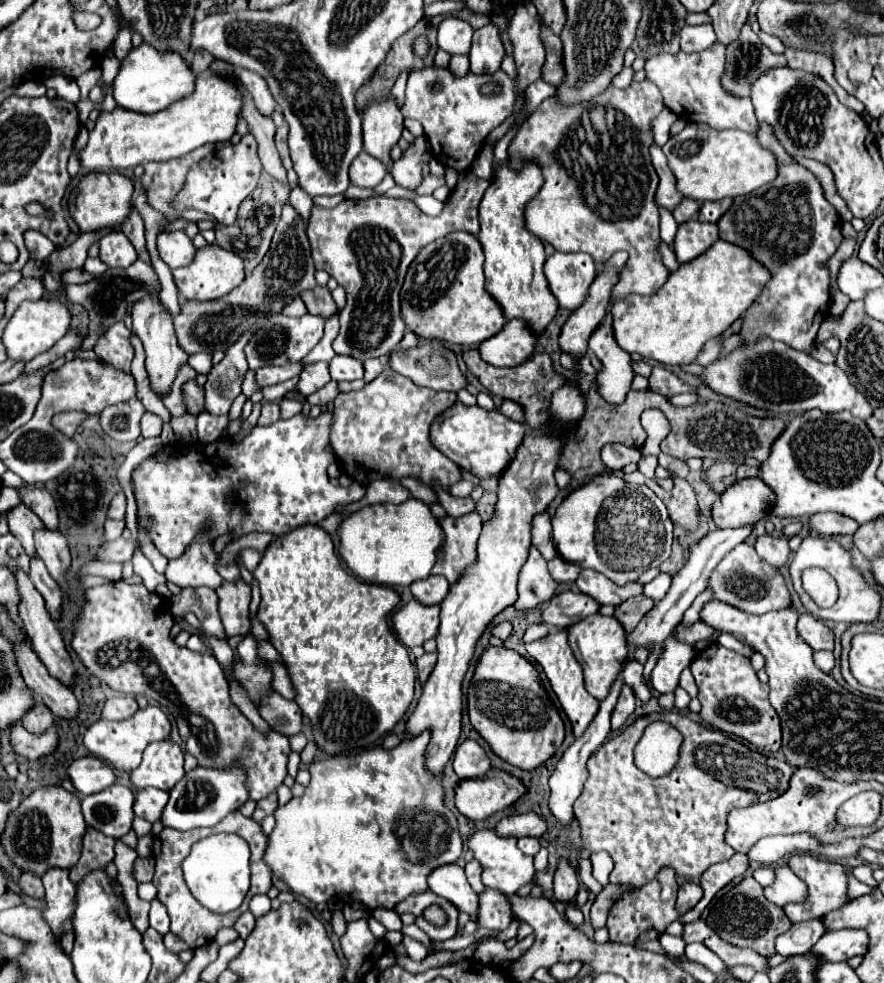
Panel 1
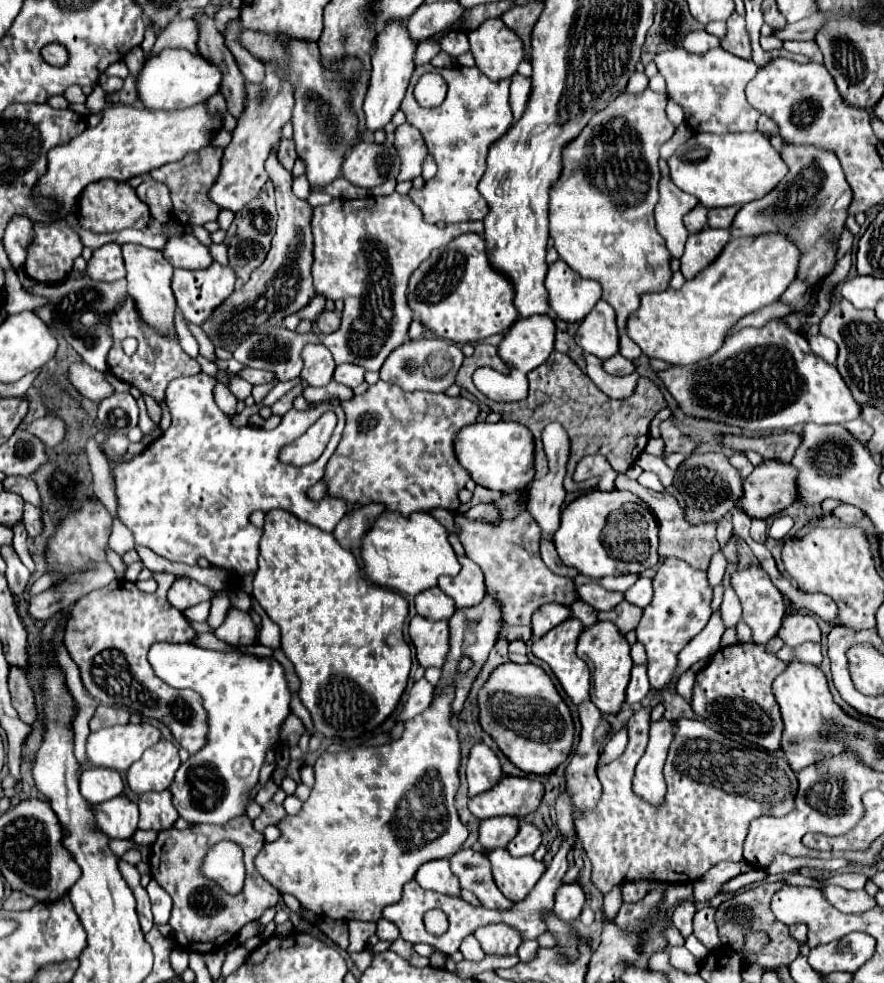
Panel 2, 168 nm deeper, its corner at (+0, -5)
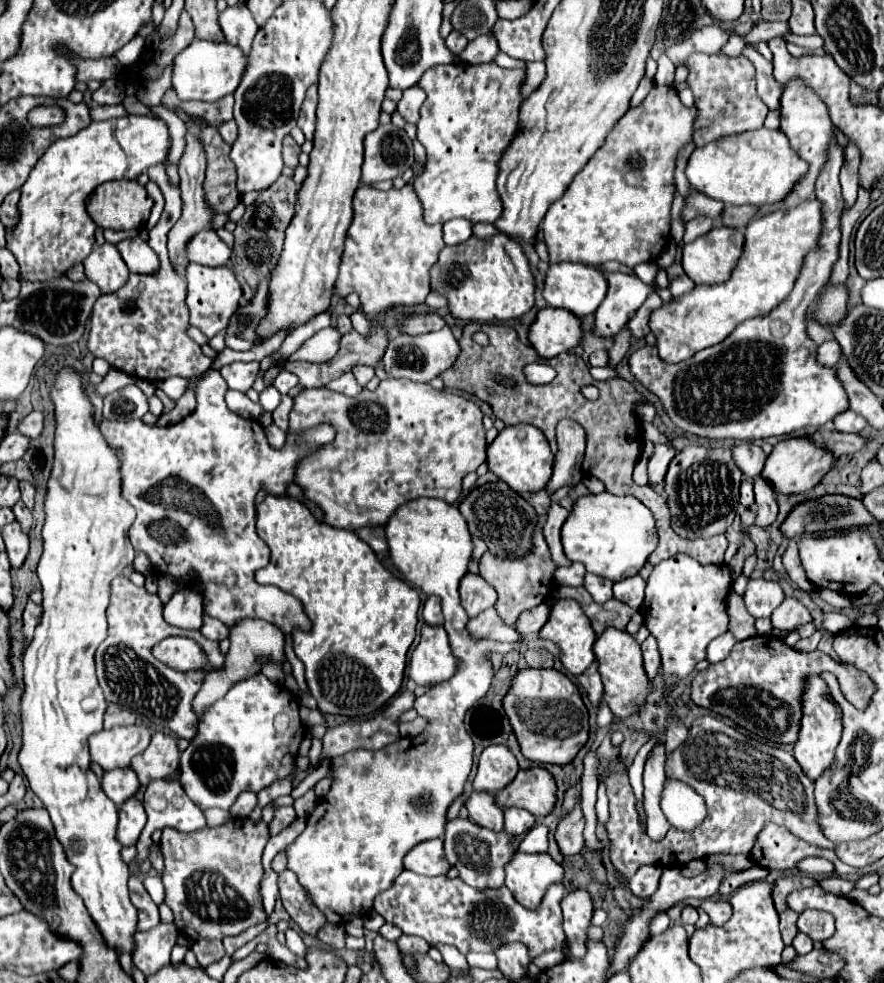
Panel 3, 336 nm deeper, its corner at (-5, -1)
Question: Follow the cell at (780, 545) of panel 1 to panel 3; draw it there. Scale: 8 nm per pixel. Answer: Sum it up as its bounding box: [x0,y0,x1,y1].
[754,475,778,527]

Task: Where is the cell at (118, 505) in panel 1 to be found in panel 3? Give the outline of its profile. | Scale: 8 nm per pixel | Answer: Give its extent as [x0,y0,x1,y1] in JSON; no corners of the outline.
[18,367,136,953]

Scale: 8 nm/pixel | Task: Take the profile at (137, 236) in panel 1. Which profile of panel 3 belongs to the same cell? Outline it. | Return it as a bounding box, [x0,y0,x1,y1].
[116,237,160,275]

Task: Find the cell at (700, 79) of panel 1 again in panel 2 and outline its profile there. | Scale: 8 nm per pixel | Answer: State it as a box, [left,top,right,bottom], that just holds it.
[653,47,759,133]

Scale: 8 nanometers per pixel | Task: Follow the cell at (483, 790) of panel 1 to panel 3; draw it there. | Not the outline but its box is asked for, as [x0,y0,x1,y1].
[496,767,556,817]

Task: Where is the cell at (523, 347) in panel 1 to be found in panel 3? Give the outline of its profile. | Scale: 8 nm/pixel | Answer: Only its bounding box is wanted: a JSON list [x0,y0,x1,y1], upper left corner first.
[528,307,582,357]

